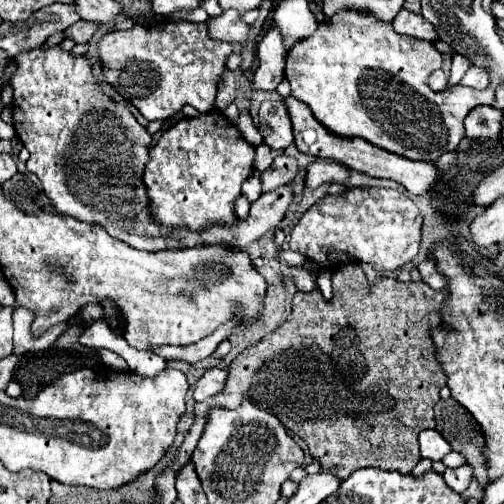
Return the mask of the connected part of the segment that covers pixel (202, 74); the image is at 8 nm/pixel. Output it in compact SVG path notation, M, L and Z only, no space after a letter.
M164 22L162 26L136 24L130 30L106 34L98 44L104 80L134 104L146 120L166 120L186 104L192 104L198 112L210 112L216 100L216 84L230 52L232 46L228 42L208 38L206 26L192 22Z

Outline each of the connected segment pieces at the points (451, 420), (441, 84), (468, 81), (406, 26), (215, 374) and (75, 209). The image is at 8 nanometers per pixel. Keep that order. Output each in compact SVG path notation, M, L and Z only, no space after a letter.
M440 400L436 406L436 430L448 440L452 450L460 452L466 458L466 464L472 466L474 478L480 488L486 490L490 484L488 478L488 460L484 458L484 434L480 424L460 406L456 400Z
M434 70L434 72L430 74L428 84L430 84L432 90L444 90L444 88L448 86L448 78L446 78L446 74L444 74L442 70Z
M472 66L466 76L460 82L462 86L470 86L476 90L482 90L488 86L488 70L480 70L480 66Z
M400 10L400 14L392 20L392 26L398 34L408 34L428 42L434 42L438 38L436 28L422 14L412 14L410 10Z
M210 368L204 372L204 376L196 382L196 390L194 390L194 400L196 402L202 402L206 398L212 398L216 396L224 384L226 384L226 370L220 370L220 368Z
M56 46L18 54L16 62L18 70L12 78L14 128L30 152L28 170L40 178L42 190L58 214L98 222L118 240L152 252L198 244L236 244L246 250L284 220L294 198L294 188L288 184L260 194L250 206L248 220L236 220L232 226L220 224L206 232L170 232L158 226L148 214L142 182L152 138L126 106L116 104L98 88L88 60L84 56L74 58Z

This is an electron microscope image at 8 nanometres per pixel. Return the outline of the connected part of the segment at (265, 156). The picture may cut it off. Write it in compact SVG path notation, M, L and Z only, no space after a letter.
M260 144L256 148L256 170L264 172L268 170L268 166L272 164L272 154L270 154L270 146L268 144Z

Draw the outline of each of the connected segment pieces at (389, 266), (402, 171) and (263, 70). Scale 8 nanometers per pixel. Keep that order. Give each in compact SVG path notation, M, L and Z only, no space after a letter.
M348 188L342 194L336 196L324 196L320 202L310 206L300 222L294 226L290 234L290 250L304 254L306 258L314 260L320 268L338 268L338 256L340 254L350 254L356 262L366 262L372 264L378 272L388 272L402 268L404 264L412 262L418 254L420 248L420 226L422 226L422 216L416 208L416 204L400 194L398 190L390 188Z
M288 96L282 102L288 108L288 114L290 114L290 120L292 120L292 130L294 130L294 142L296 142L300 152L322 158L322 160L340 162L340 164L344 164L344 166L348 166L356 172L364 172L372 178L396 180L398 184L402 184L414 196L430 194L436 188L436 182L440 182L440 170L436 170L434 162L408 160L408 158L396 156L388 150L380 150L378 146L372 146L362 138L340 138L340 136L332 134L326 126L316 122L316 118L312 118L312 112L308 110L308 106L304 106L304 102L300 102L298 98Z
M272 24L266 36L260 40L256 48L258 68L250 80L252 90L276 90L276 86L284 80L284 58L286 48L282 44L280 30Z

